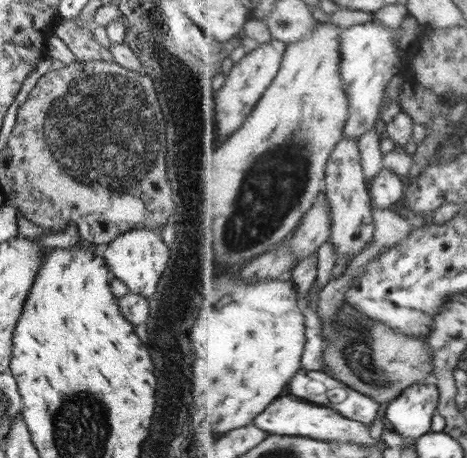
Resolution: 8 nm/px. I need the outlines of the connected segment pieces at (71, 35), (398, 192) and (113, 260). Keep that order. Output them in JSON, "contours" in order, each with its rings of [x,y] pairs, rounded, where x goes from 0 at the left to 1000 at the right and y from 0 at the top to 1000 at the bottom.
{"contours":[[[[165,37],[133,41],[113,61],[113,76],[156,116],[161,133],[244,135],[231,109],[195,83],[193,63],[171,57]]],[[[822,367],[788,404],[797,437],[803,434],[814,456],[837,454],[842,445],[857,445],[865,432],[867,402],[852,380]]],[[[323,498],[274,500],[221,537],[218,566],[236,600],[268,620],[276,640],[293,642],[321,655],[349,587],[362,568],[362,541],[349,531],[340,504]]]]}

